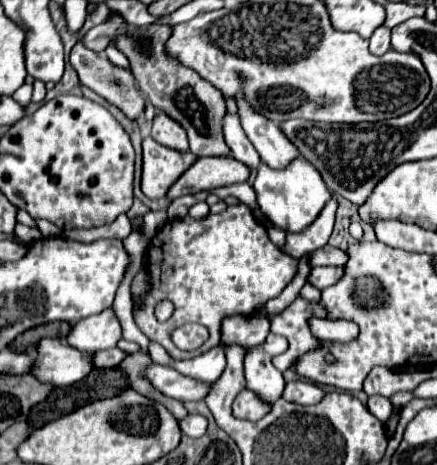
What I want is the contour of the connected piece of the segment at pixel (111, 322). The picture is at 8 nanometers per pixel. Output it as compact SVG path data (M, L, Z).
M107 308L101 314L93 314L77 322L67 336L67 342L79 350L99 352L99 350L117 346L117 342L121 340L121 334L123 330L119 320L115 318L113 308Z

